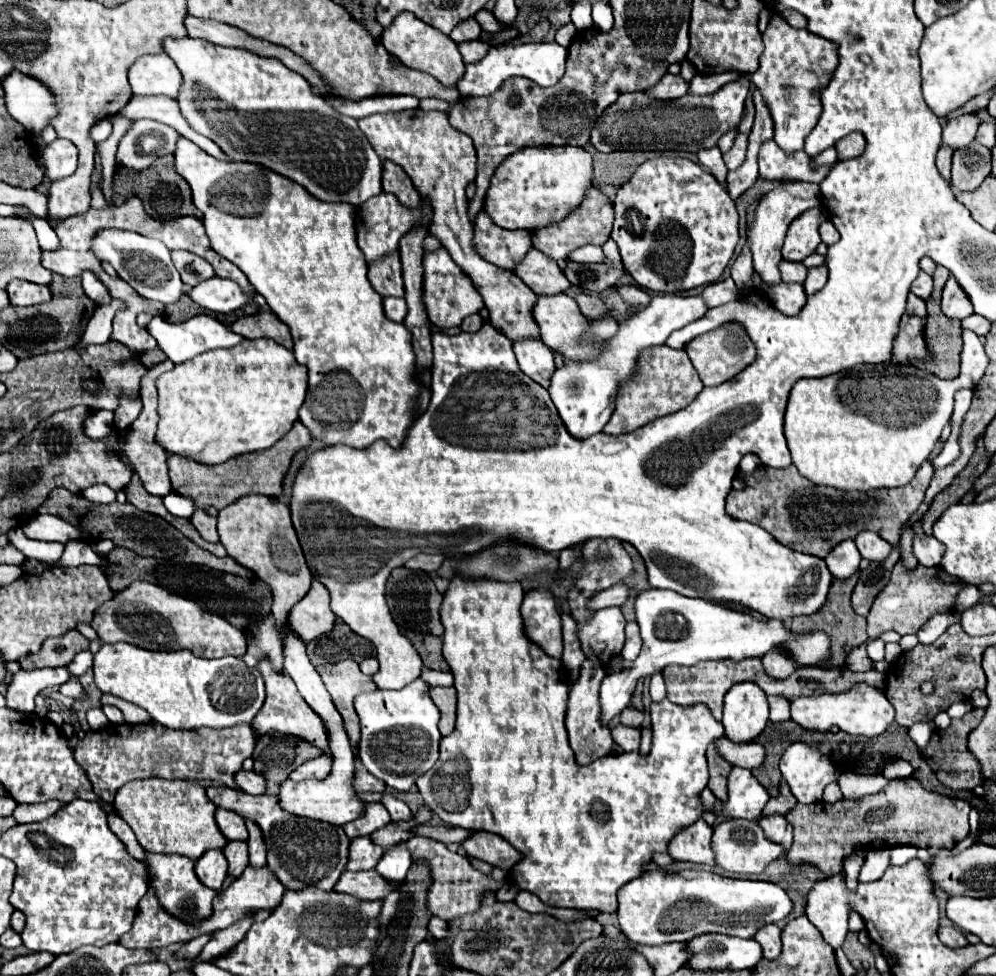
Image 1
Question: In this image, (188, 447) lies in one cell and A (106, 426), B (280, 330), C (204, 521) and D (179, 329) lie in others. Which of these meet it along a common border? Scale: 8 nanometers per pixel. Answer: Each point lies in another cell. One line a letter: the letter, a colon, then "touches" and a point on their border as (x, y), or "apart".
A: apart
B: touches (270, 339)
C: apart
D: touches (210, 350)

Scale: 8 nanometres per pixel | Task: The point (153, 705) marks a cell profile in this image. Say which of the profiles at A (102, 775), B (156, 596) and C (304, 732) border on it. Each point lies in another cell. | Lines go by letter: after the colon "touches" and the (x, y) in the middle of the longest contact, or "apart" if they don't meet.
A: touches (197, 728)
B: touches (172, 650)
C: touches (265, 694)

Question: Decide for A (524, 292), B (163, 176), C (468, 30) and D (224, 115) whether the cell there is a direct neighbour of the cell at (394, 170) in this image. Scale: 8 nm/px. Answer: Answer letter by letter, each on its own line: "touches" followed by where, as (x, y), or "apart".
A: touches (406, 174)
B: apart
C: apart
D: touches (381, 176)

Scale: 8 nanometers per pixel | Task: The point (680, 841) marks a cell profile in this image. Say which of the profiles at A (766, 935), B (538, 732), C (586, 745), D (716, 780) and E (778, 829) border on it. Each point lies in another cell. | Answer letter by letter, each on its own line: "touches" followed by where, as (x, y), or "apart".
A: apart
B: touches (679, 830)
C: apart
D: apart
E: apart

